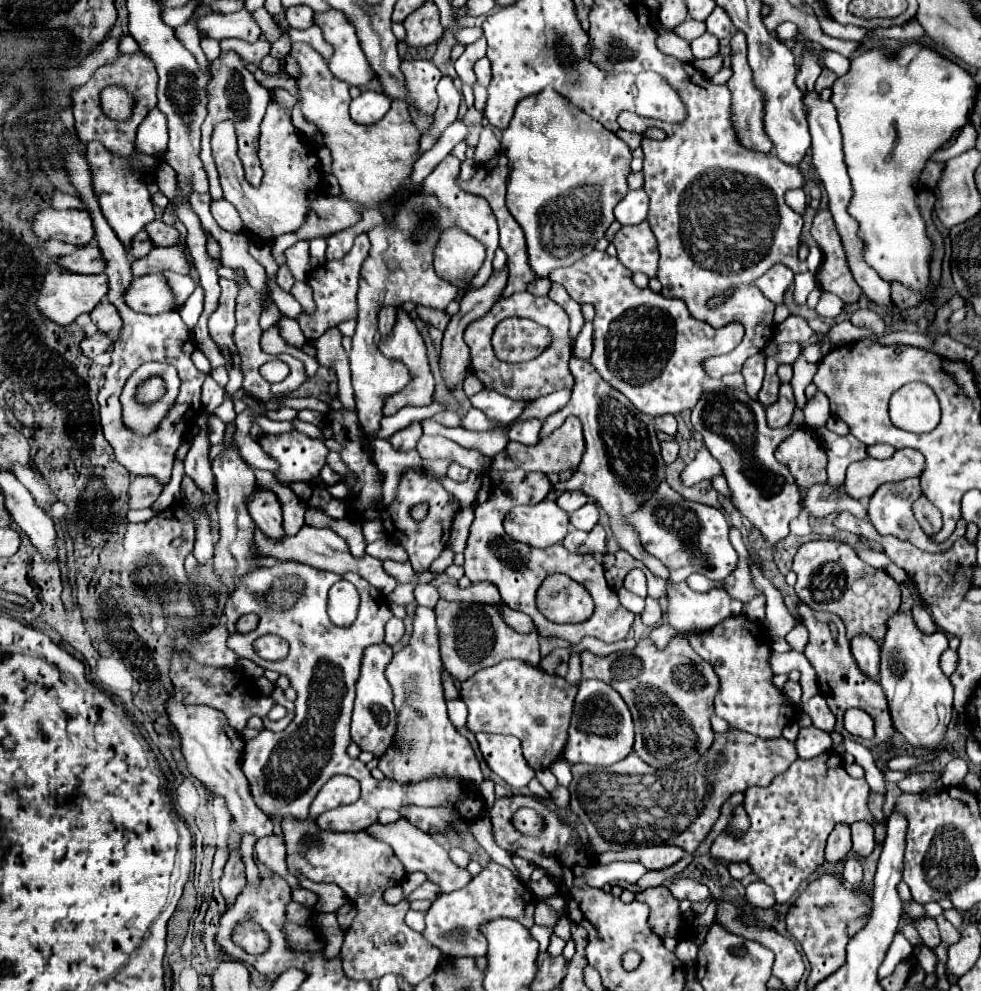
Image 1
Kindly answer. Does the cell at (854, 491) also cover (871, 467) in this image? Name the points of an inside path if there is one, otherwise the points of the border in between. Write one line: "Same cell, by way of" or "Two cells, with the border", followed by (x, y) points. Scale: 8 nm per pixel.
Same cell, by way of (865, 480)

